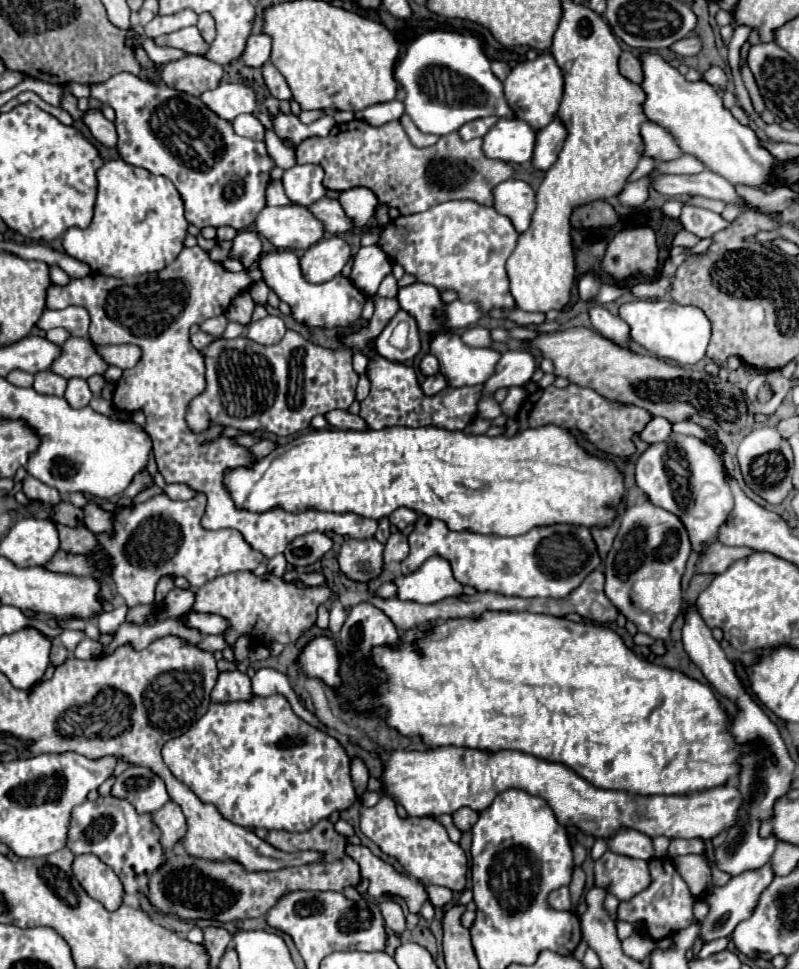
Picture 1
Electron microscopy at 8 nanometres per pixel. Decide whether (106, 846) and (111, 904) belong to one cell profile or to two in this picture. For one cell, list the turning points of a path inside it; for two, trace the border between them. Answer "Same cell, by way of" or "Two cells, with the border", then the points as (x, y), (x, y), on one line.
Two cells, with the border (75, 855), (97, 855), (103, 863), (106, 863), (117, 874), (117, 877), (119, 877), (123, 884), (126, 896)

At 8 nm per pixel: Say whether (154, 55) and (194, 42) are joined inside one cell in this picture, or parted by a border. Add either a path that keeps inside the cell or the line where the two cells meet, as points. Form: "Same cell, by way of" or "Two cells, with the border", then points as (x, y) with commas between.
Two cells, with the border (157, 46), (180, 49), (181, 51), (184, 51), (186, 54)

